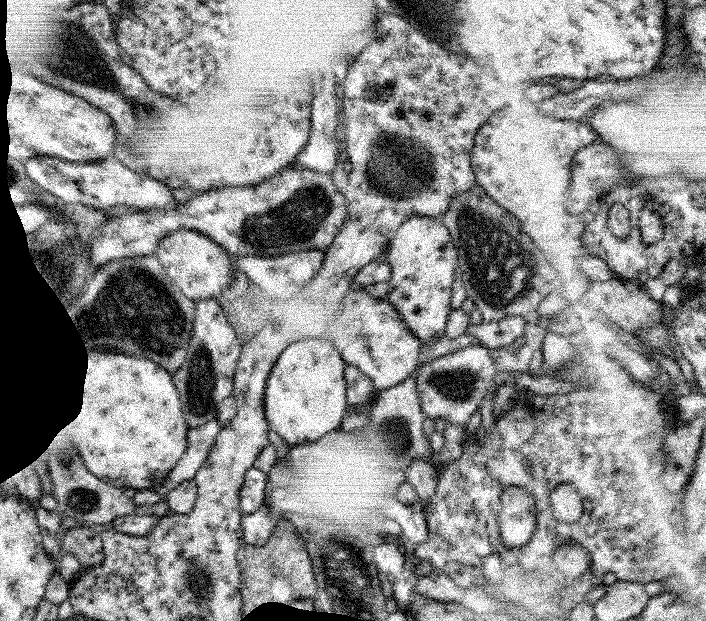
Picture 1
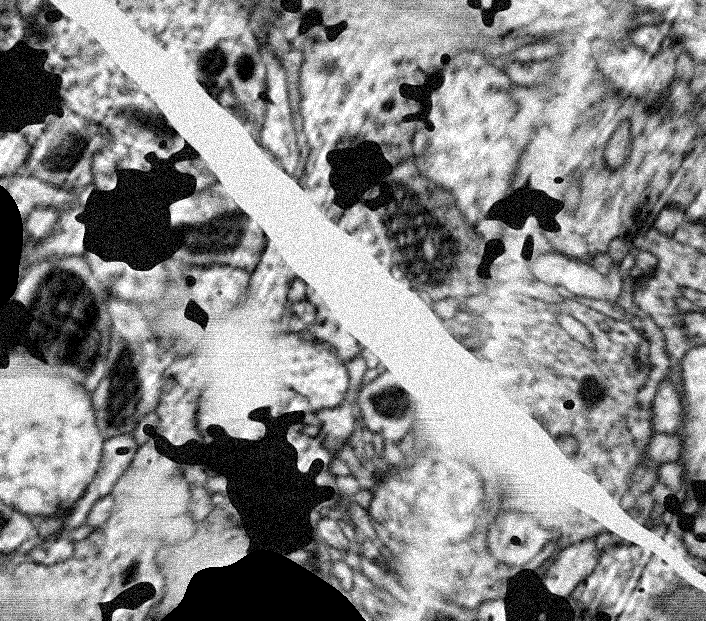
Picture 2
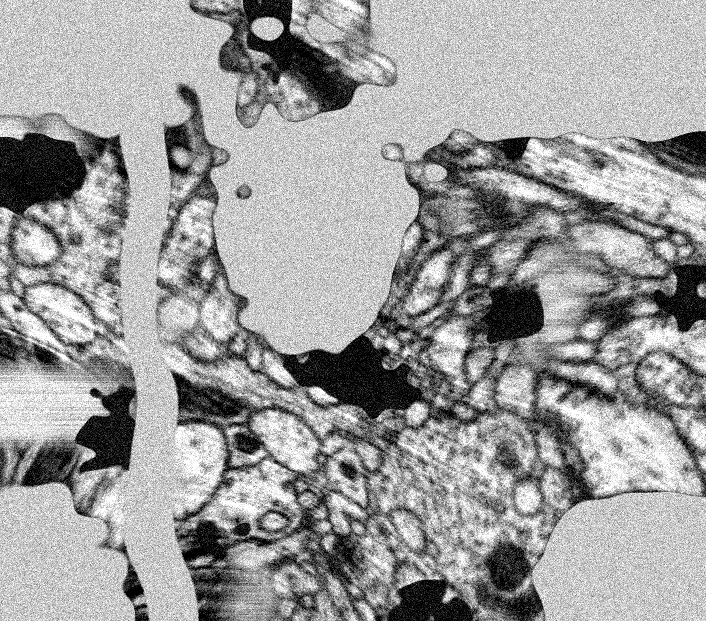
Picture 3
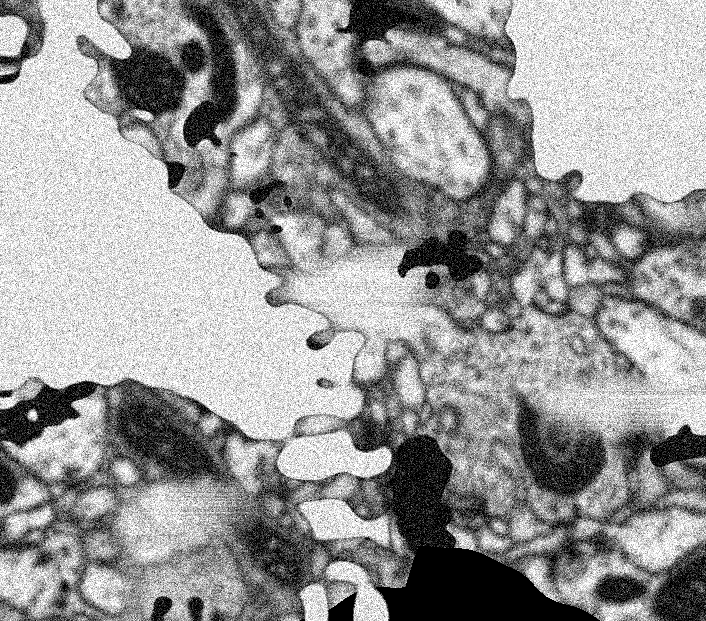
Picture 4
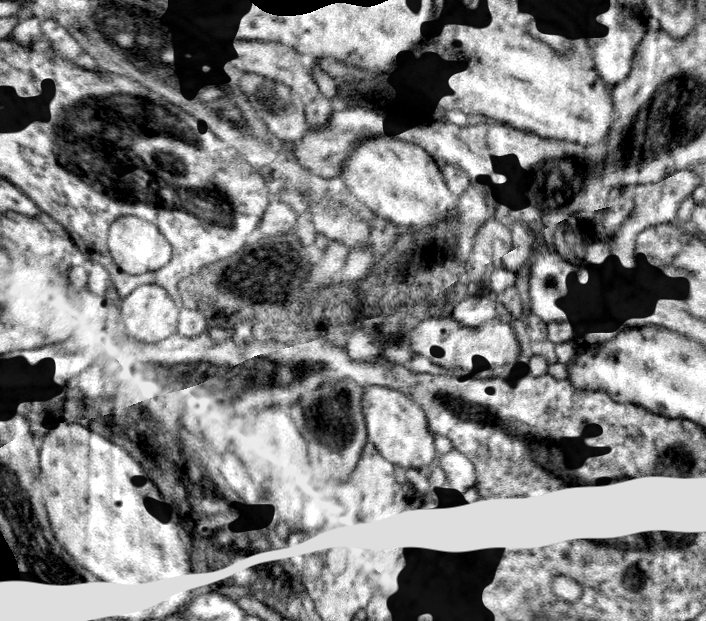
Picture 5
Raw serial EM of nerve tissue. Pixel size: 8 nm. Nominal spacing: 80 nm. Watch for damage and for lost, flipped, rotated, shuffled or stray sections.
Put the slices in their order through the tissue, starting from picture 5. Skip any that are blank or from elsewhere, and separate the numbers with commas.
5, 4, 3, 2, 1

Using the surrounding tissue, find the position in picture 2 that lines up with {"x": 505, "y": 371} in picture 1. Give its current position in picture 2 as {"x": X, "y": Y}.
{"x": 461, "y": 334}

